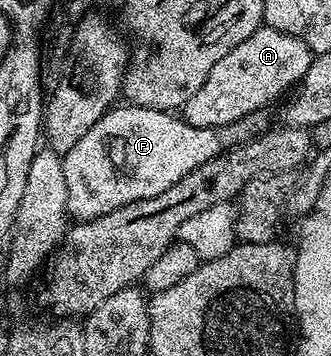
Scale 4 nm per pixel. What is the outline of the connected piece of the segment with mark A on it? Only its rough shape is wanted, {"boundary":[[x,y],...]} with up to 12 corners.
{"boundary":[[262,24],[217,66],[183,107],[212,126],[225,110],[254,113],[249,86],[269,91],[301,81],[314,53]]}

